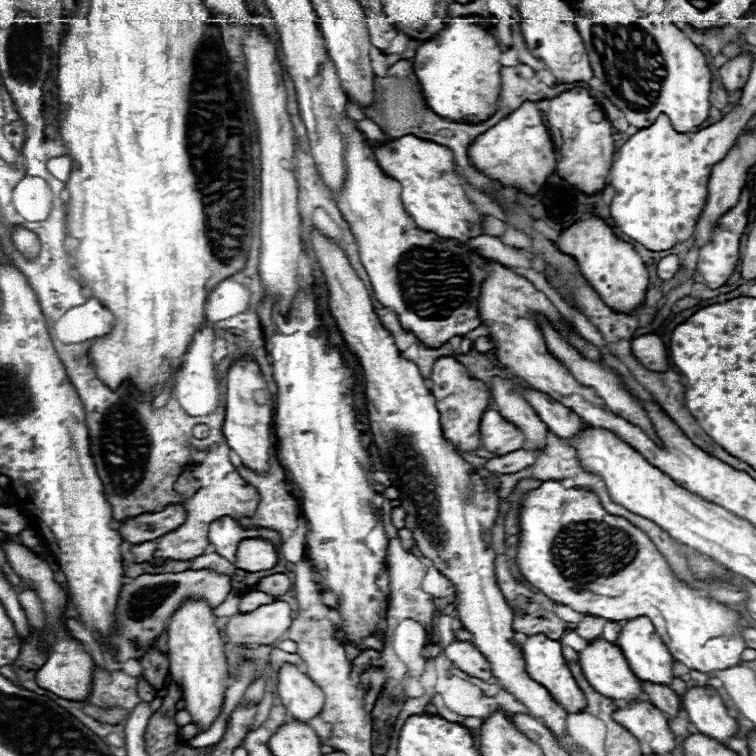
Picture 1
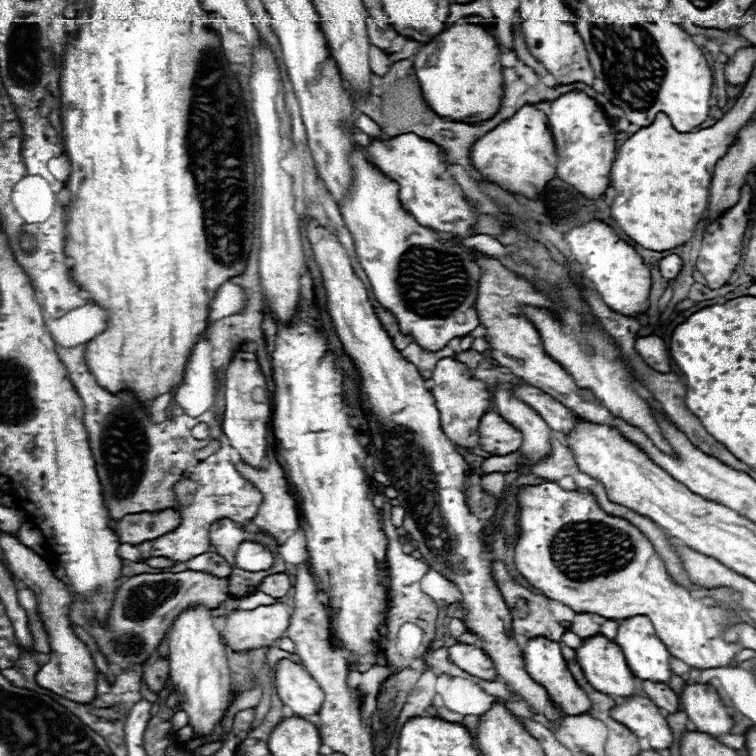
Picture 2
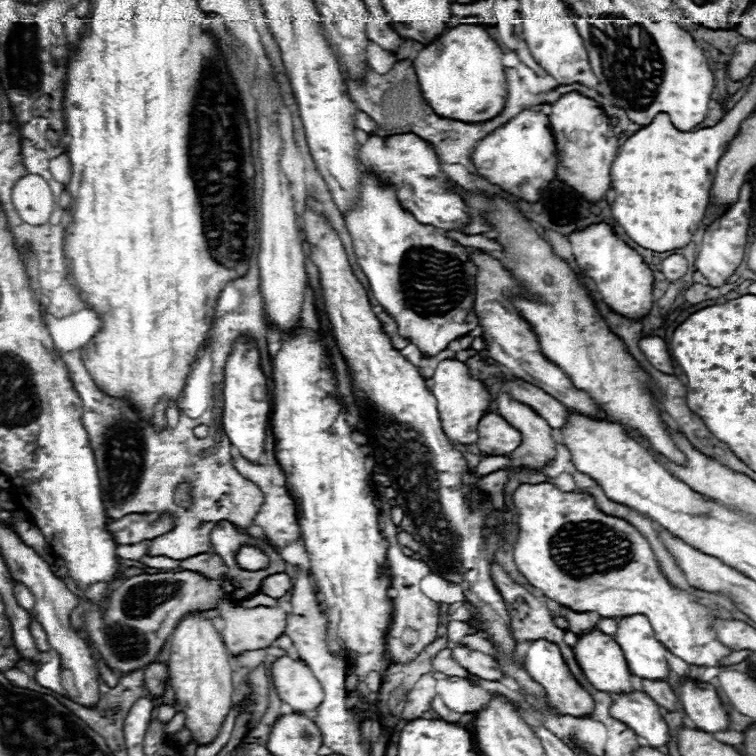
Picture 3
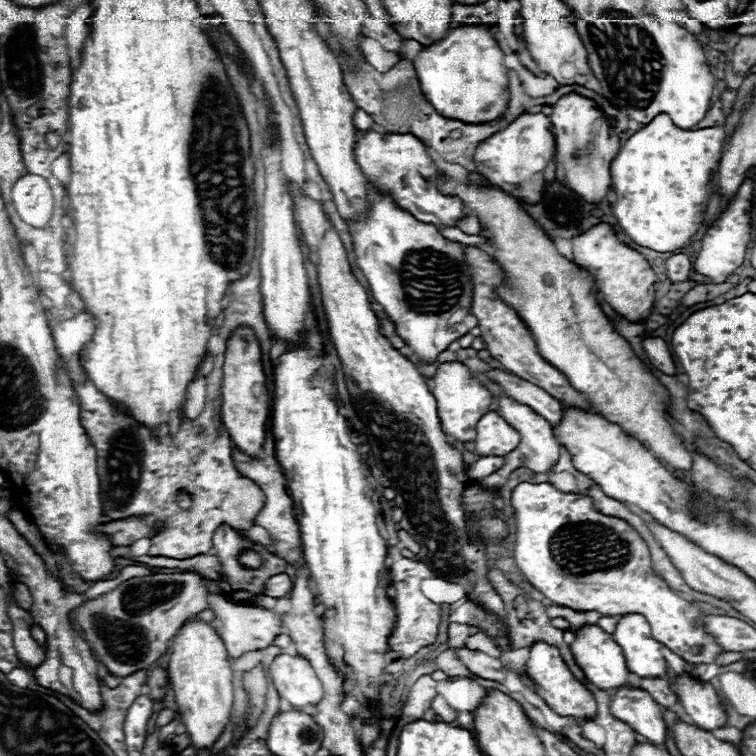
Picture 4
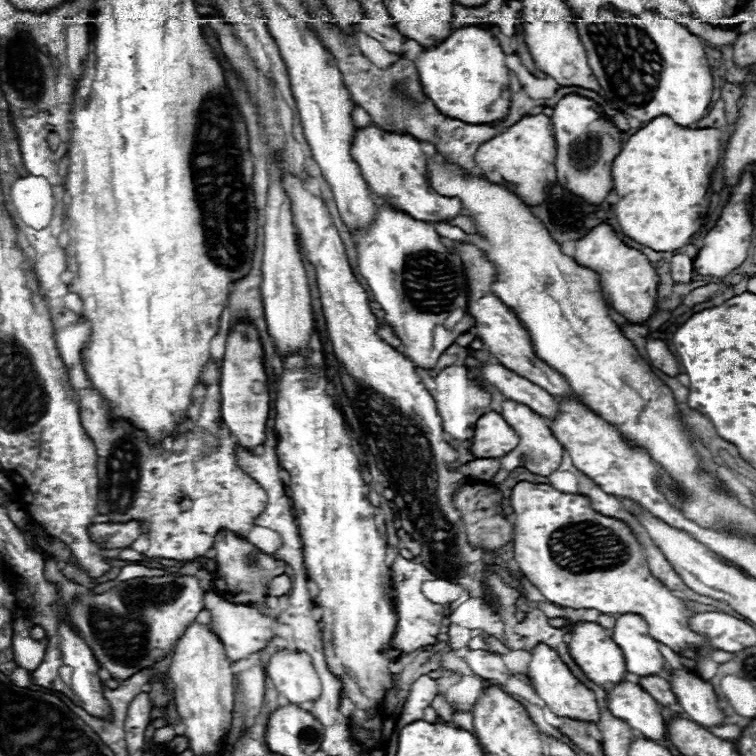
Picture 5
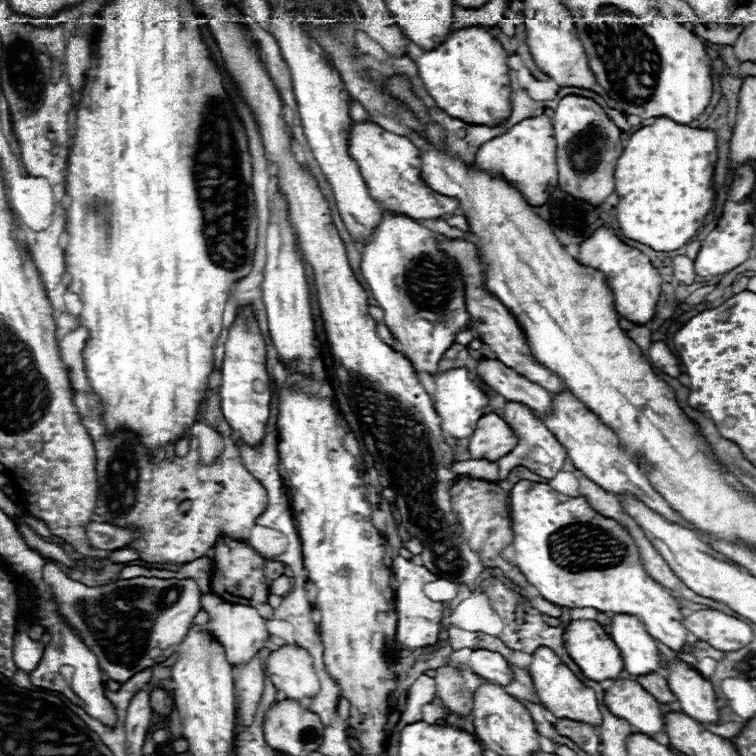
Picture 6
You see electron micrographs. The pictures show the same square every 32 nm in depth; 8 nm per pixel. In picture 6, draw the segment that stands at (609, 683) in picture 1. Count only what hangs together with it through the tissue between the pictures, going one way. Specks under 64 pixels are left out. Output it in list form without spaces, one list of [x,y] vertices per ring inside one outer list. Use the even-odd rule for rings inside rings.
[[[572,620],[566,626],[566,650],[586,678],[594,682],[618,680],[624,662],[610,634],[594,620]]]

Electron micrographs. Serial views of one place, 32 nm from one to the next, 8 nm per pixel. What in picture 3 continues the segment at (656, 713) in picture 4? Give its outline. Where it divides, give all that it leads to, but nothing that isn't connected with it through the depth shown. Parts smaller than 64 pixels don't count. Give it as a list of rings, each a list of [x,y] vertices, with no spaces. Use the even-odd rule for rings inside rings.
[[[630,692],[624,696],[614,696],[614,706],[610,708],[612,718],[624,722],[634,730],[636,736],[648,740],[652,748],[664,748],[670,742],[670,730],[662,716],[662,708],[652,704],[644,692]]]

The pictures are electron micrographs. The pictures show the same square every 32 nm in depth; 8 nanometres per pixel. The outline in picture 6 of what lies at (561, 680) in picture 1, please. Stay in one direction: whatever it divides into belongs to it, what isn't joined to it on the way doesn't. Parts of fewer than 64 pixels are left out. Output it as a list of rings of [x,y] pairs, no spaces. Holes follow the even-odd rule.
[[[538,646],[536,652],[532,654],[532,662],[528,666],[532,684],[536,688],[538,698],[544,702],[544,706],[556,716],[556,718],[570,718],[576,722],[586,722],[592,726],[600,726],[602,724],[602,714],[598,710],[598,700],[592,688],[584,686],[574,674],[572,670],[556,656],[554,650],[550,650],[548,646]]]

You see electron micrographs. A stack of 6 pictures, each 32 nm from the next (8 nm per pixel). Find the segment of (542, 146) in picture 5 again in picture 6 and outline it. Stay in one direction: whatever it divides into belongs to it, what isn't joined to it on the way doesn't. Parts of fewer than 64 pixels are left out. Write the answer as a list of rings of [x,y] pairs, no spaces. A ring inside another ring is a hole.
[[[542,114],[514,124],[506,130],[506,134],[492,138],[478,148],[476,166],[480,170],[486,170],[490,176],[502,176],[506,182],[516,186],[516,190],[524,196],[524,200],[530,206],[544,204],[544,200],[548,200],[548,188],[554,188],[558,182],[556,140],[552,132],[552,120]]]

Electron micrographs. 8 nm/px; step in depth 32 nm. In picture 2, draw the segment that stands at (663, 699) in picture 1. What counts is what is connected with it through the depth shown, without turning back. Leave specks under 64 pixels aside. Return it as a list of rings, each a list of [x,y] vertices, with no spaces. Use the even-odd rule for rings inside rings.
[[[648,680],[642,682],[642,690],[644,694],[662,710],[666,710],[668,714],[678,712],[680,708],[680,700],[678,694],[668,686],[668,684],[648,684]]]

